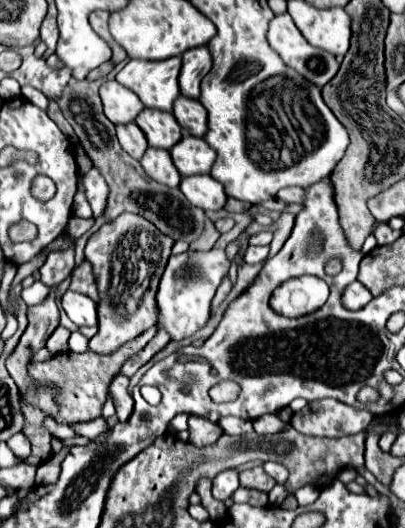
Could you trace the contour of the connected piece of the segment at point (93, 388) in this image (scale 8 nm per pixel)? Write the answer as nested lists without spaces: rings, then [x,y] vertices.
[[[154,327],[144,331],[140,337],[124,343],[118,351],[114,351],[112,355],[94,355],[94,353],[60,353],[54,355],[52,359],[44,361],[44,363],[30,363],[30,375],[40,381],[40,383],[54,383],[62,393],[58,397],[58,423],[76,423],[76,421],[92,421],[96,417],[100,417],[102,405],[106,403],[108,397],[108,385],[114,379],[114,375],[118,375],[120,365],[136,355],[140,349],[144,349],[144,345],[154,337]]]

